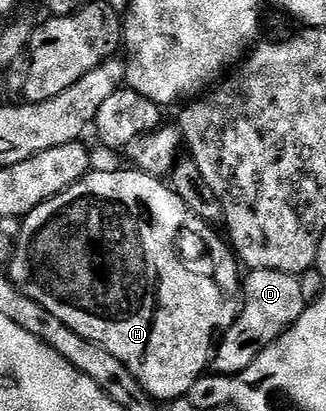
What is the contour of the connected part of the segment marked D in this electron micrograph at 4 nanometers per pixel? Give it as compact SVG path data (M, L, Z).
M248 270L242 282L242 305L236 322L223 331L215 347L211 365L218 374L238 374L274 340L282 337L299 320L306 305L304 286L295 274L273 270Z

